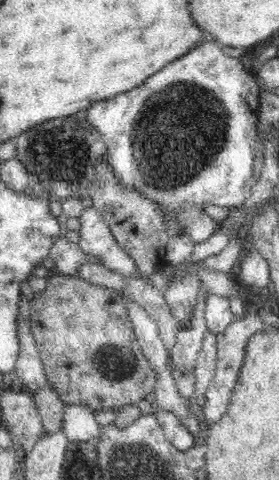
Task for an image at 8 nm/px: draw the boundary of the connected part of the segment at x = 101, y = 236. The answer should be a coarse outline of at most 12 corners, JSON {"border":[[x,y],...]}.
{"border":[[85,208],[78,244],[111,271],[144,277],[101,212]]}

